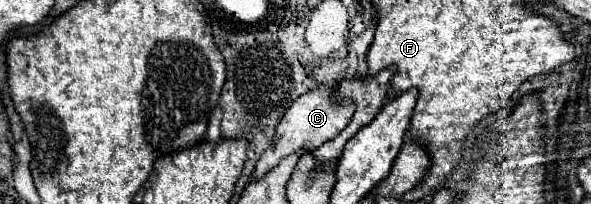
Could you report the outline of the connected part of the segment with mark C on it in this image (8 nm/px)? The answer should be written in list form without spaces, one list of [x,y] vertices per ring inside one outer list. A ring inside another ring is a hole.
[[[316,87],[310,93],[302,95],[288,109],[286,119],[282,119],[280,125],[278,125],[278,131],[274,135],[272,147],[266,149],[264,155],[258,159],[258,165],[256,165],[250,181],[260,181],[270,169],[274,169],[282,159],[286,159],[292,153],[302,155],[302,153],[310,153],[310,151],[318,149],[324,141],[336,137],[346,127],[346,123],[350,121],[352,113],[354,113],[354,105],[350,105],[350,103],[334,105],[332,103],[332,91],[334,91],[334,87]]]

